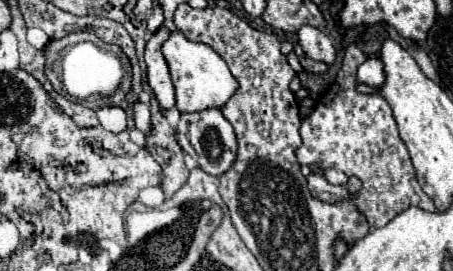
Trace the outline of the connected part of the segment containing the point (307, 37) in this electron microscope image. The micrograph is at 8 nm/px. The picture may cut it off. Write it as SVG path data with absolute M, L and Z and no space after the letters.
M302 26L298 32L298 42L308 58L324 62L324 64L334 64L336 50L334 50L330 38L322 30L318 30L314 26Z

